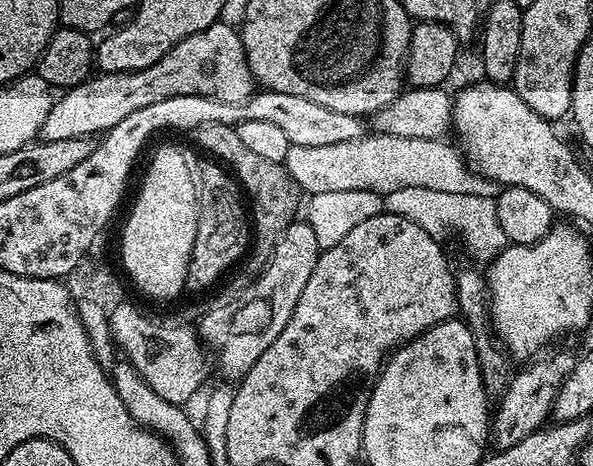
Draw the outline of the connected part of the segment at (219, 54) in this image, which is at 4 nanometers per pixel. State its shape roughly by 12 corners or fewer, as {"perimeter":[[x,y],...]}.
{"perimeter":[[217,22],[146,70],[53,99],[39,139],[92,138],[178,94],[253,91],[239,31]]}

